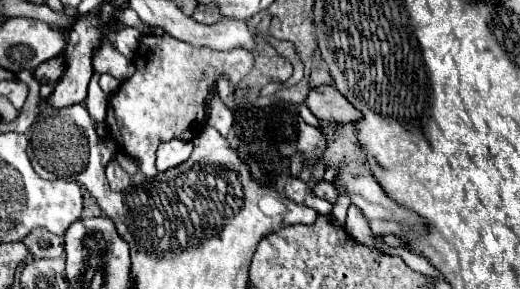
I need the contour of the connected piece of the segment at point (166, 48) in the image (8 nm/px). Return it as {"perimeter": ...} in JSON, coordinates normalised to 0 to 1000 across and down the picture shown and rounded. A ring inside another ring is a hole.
{"perimeter":[[[279,121],[267,149],[260,225],[263,225],[263,246],[256,253],[256,266],[237,280],[233,308],[221,329],[213,329],[202,426],[210,446],[210,474],[217,474],[229,502],[237,502],[237,522],[267,564],[267,599],[275,612],[294,612],[302,599],[298,522],[306,495],[317,495],[329,481],[360,481],[360,488],[371,481],[371,467],[394,433],[394,405],[398,405],[394,336],[417,294],[417,260],[437,253],[448,294],[460,287],[483,246],[487,190],[475,170],[448,170],[429,183],[429,176],[379,170],[356,142],[333,135],[329,121],[310,121],[310,128]]]}

